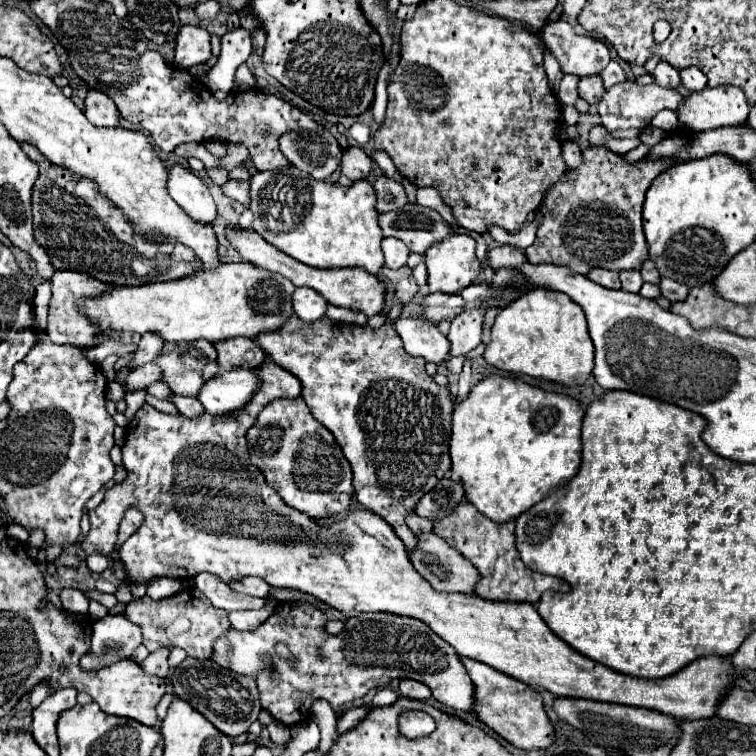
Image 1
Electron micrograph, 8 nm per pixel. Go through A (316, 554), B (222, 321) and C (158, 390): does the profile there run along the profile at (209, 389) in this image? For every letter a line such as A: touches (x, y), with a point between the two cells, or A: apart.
A: touches (242, 406)
B: apart
C: apart

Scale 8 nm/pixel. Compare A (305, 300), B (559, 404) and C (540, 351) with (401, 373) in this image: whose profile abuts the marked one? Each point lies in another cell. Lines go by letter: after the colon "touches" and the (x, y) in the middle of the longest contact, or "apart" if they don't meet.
A: touches (306, 320)
B: touches (449, 439)
C: apart

